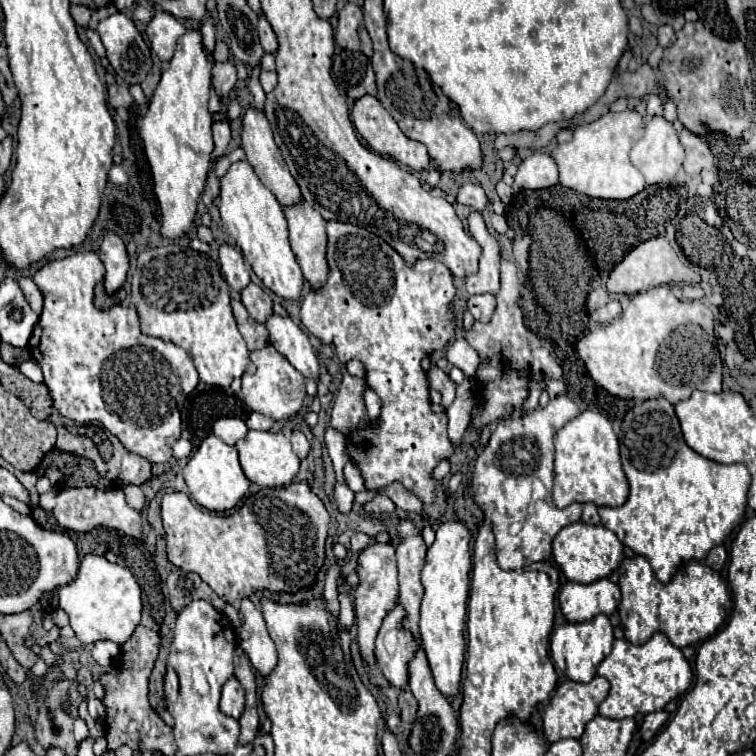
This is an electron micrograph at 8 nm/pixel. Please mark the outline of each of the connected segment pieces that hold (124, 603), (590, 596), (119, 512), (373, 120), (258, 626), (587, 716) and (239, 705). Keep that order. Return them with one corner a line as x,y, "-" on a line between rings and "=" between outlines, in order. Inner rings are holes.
89,554
81,560
73,582
59,590
59,608
69,614
69,624
83,644
111,640
123,644
141,622
141,586
129,568
107,562
103,556
=
603,578
591,584
567,582
559,592
559,606
569,622
587,622
597,614
611,616
621,600
619,586
=
89,486
89,488
69,488
69,490
57,492
53,488
47,494
41,494
41,508
53,512
55,520
65,530
89,532
95,526
103,526
103,528
113,528
113,530
117,530
121,534
127,534
127,536
133,536
133,538
141,538
141,534
143,534
141,516
139,516
139,512
135,512
127,504
125,494
121,490
105,490
105,492
101,492
101,490
93,488
93,486
=
363,96
363,98
359,98
359,100
355,102
353,110
351,110
351,120
353,120
357,132
359,132
359,134
365,138
365,142
369,144
369,148
375,150
377,154
381,154
381,156
391,156
393,160
397,160
397,162
401,162
401,164
409,166
411,170
417,170
417,172
429,168
431,160
429,160
429,154
427,154
427,148
425,148
423,144
419,144
419,142
409,140
409,138
399,130
399,126
397,126
395,120
391,118
391,114
381,106
381,102
379,102
375,96
=
243,600
241,614
243,614
243,626
237,630
239,646
247,652
253,668
261,676
269,676
277,664
277,648
267,632
263,614
251,600
=
595,676
587,684
579,684
573,680
565,680
563,684
559,684
543,714
545,738
549,742
557,742
563,738
581,738
581,734
585,732
585,724
597,716
597,708
607,698
607,694
609,694
609,682
601,676
=
231,676
221,692
221,710
231,718
239,718
243,714
243,708
245,708
243,686
235,676

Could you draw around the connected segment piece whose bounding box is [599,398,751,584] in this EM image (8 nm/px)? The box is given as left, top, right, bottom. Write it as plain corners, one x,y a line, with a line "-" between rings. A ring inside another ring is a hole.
665,398
645,400
625,414
621,426
621,462
631,486
631,494
623,506
601,506
601,524
615,532
617,538
635,554
645,556
655,576
663,584
667,584
667,580
671,580
671,576
675,576
683,564
689,564
691,560
705,560
709,550
719,546
729,532
743,522
751,474
743,464
719,464
691,450
683,440
673,406

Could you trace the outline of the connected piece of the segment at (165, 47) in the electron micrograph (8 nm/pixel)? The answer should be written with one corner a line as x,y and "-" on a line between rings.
167,12
155,14
153,20
147,24
147,36
151,40
151,50
163,62
171,60
171,56
175,52
175,44
179,40
179,36
183,36
183,32
187,32
187,26

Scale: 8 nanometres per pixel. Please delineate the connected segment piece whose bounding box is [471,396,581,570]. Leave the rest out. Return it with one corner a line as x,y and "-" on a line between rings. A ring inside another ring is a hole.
557,396
549,400
545,408
535,408
525,416
515,416
499,422
497,430
491,434
487,448
479,454
473,466
473,496
475,502
483,508
487,520
493,526
497,540
497,562
503,570
515,570
529,566
533,562
551,558
551,540
569,524
575,524
581,518
581,504
571,504
563,510
553,506
551,486
553,486
553,436
555,432
579,416
579,408
567,396

